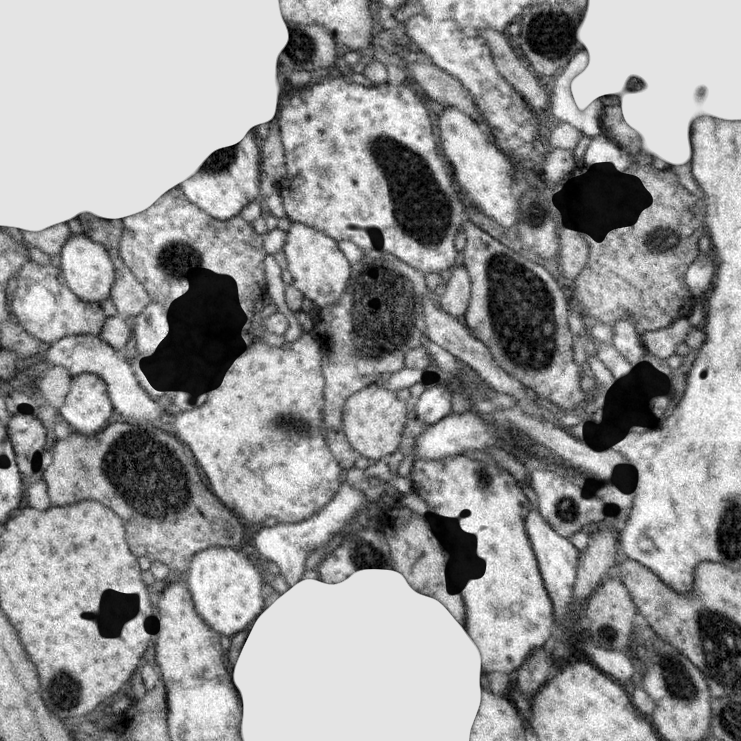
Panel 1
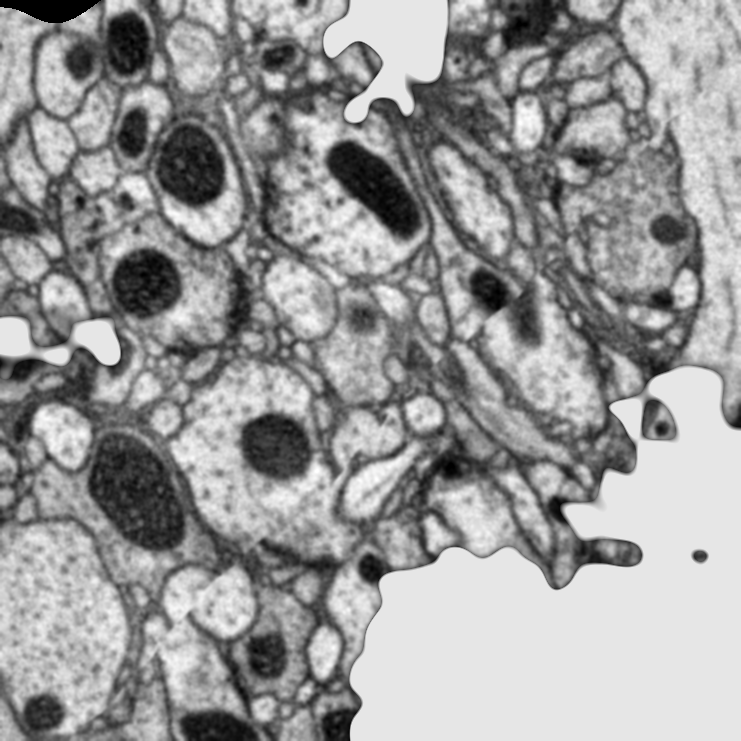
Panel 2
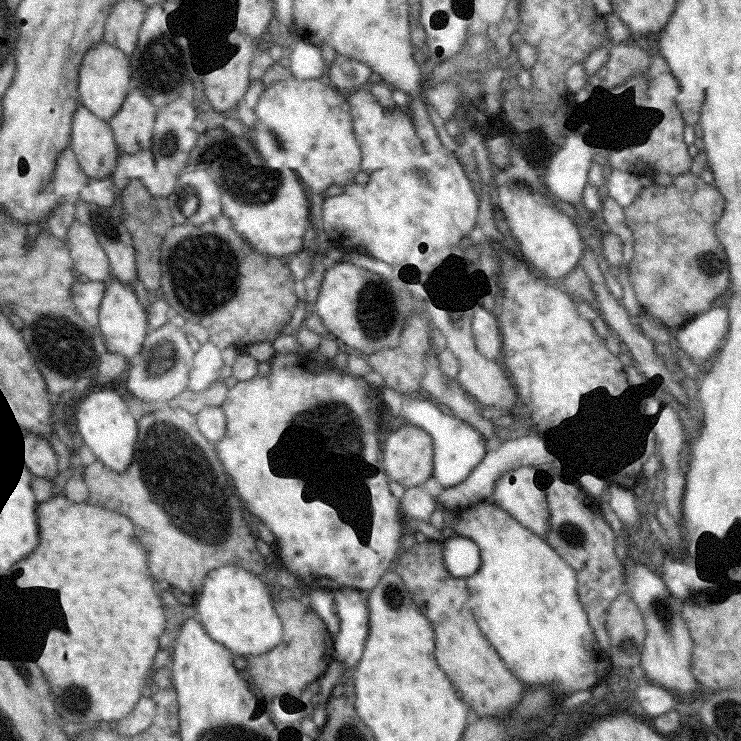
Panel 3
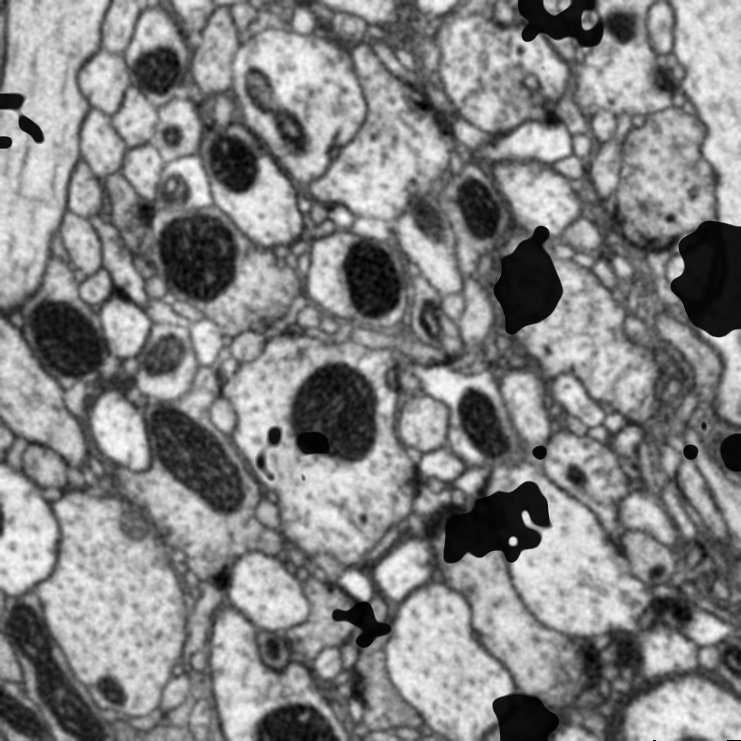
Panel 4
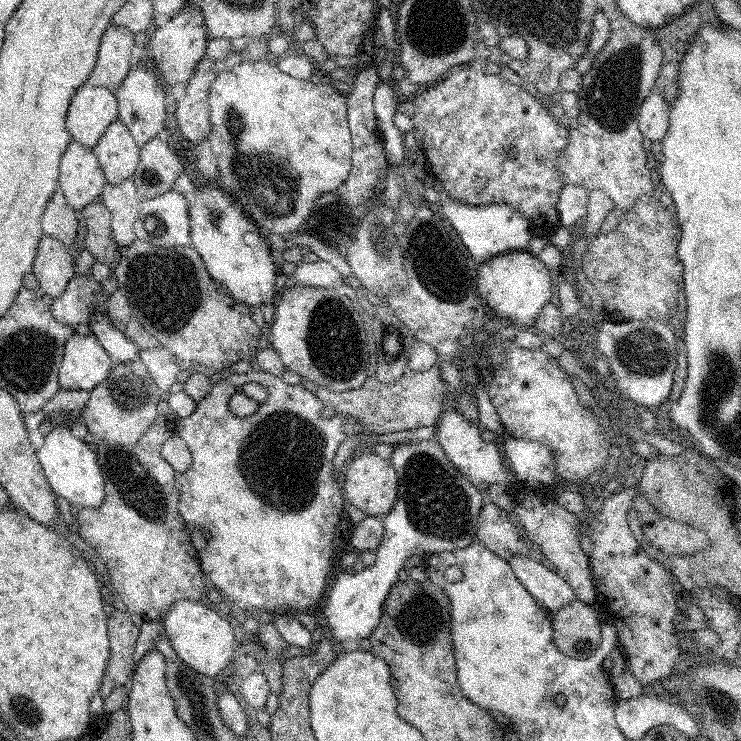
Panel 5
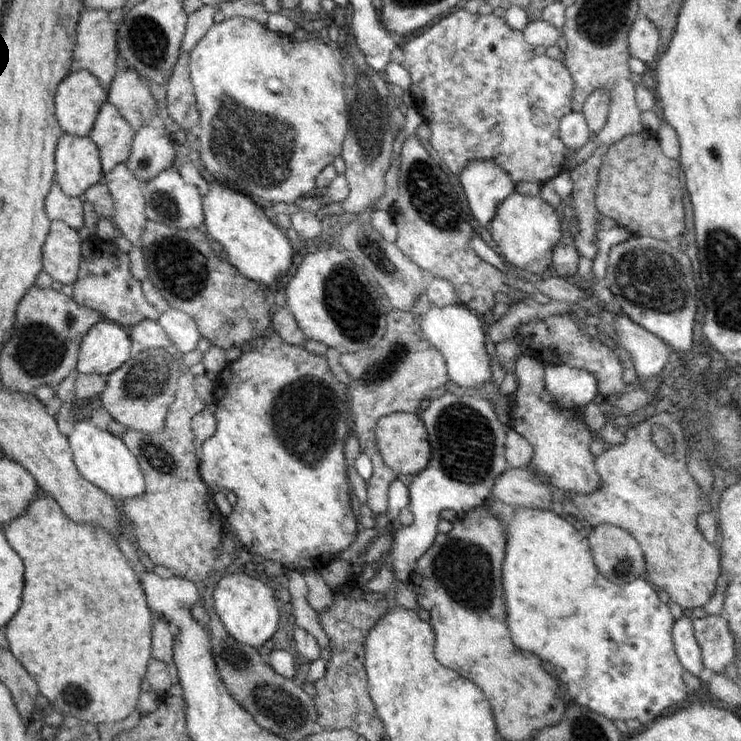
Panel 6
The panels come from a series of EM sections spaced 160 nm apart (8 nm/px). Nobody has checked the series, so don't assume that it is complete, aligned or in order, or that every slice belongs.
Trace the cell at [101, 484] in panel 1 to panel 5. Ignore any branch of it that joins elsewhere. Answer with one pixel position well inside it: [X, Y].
[153, 563]

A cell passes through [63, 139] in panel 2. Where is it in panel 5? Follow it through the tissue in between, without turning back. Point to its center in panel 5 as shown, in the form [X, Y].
[83, 180]

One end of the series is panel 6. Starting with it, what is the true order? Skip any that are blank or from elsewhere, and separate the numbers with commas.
6, 5, 4, 3, 2, 1

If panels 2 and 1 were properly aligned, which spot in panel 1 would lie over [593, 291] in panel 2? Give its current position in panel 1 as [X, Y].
[597, 296]

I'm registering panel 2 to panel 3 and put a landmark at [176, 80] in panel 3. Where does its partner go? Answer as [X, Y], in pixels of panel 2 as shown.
[137, 86]

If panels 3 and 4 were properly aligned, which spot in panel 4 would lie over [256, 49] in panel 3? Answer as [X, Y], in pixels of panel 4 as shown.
[248, 19]

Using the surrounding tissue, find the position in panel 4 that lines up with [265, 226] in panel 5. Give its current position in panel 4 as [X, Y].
[292, 184]

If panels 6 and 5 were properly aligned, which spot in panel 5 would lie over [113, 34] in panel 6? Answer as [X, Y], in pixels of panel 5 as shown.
[126, 61]

